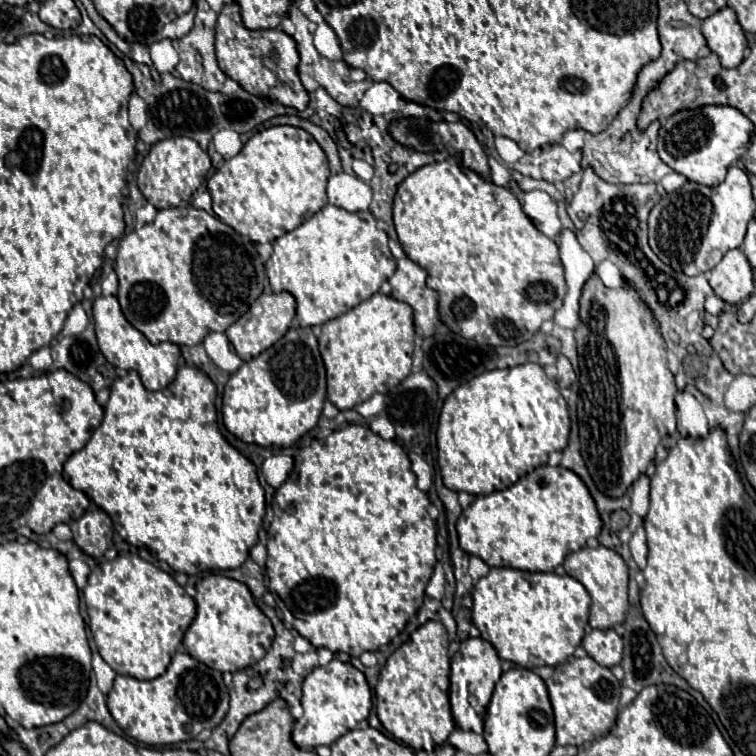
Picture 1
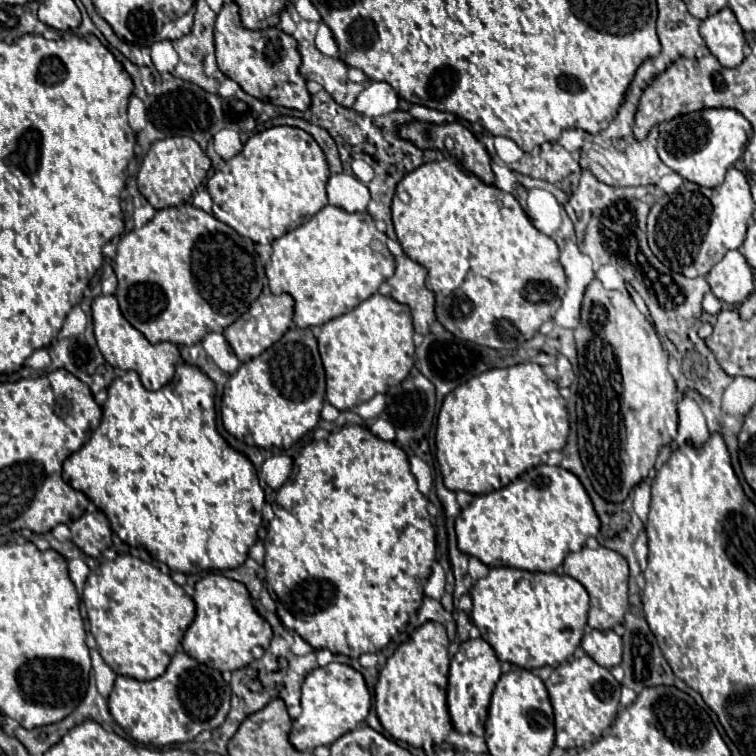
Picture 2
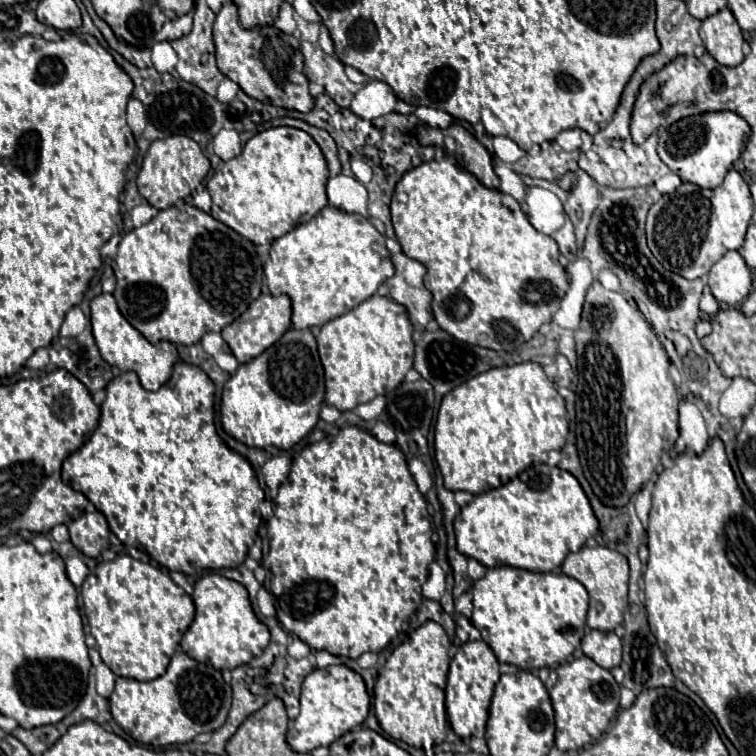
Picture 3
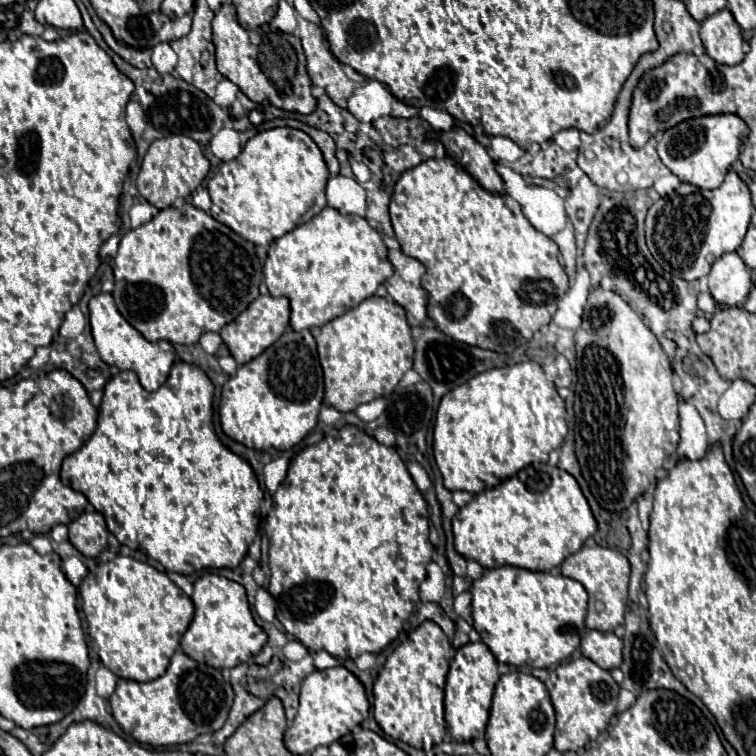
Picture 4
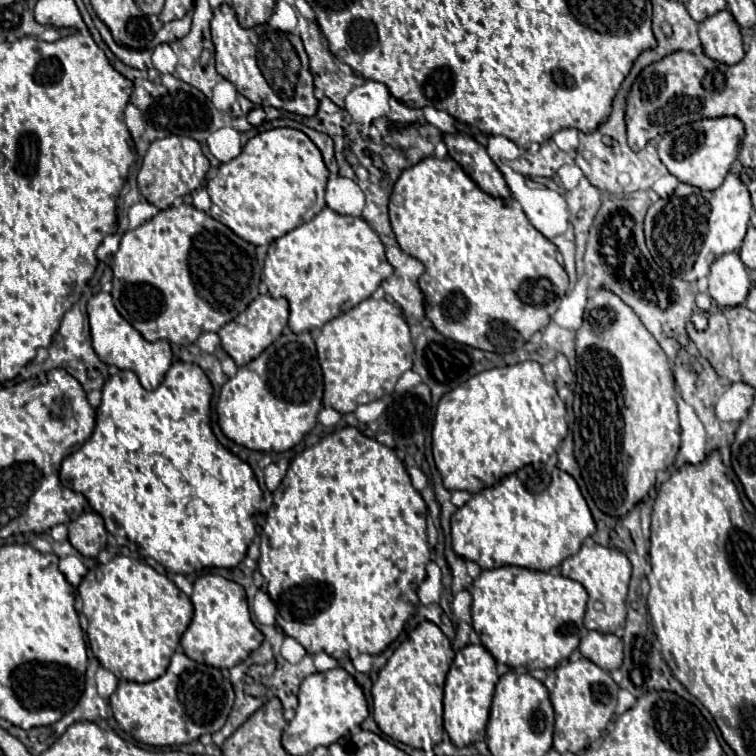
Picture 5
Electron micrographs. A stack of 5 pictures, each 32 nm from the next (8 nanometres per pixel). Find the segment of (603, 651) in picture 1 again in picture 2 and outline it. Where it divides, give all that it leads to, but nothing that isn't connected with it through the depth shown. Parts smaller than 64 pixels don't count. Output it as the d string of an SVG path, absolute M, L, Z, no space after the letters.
M590 630L582 638L582 648L586 654L604 668L620 664L622 638L614 630Z

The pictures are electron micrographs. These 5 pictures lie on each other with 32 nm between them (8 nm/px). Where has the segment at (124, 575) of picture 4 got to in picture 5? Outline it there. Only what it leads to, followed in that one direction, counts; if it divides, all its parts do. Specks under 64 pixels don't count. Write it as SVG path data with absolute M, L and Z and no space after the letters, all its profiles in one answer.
M116 556L108 564L98 564L78 588L84 602L82 612L88 618L90 646L100 664L124 680L150 682L160 678L192 620L190 598L166 574L128 556Z

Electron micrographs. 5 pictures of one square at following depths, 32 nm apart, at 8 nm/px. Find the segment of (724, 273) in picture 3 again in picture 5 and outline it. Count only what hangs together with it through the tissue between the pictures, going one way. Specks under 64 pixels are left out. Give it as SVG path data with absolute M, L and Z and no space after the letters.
M736 252L720 256L708 274L708 292L718 306L740 306L750 292L750 274Z

